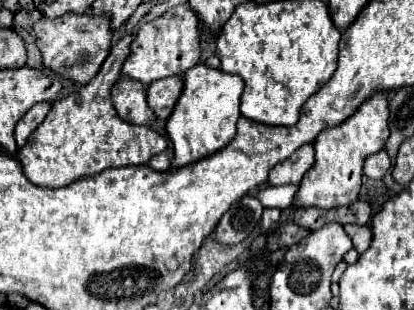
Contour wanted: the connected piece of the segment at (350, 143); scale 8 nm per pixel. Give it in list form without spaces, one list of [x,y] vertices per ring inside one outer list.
[[[379,95],[379,99],[371,99],[371,103],[363,103],[359,113],[355,113],[353,119],[347,119],[343,127],[323,131],[323,135],[319,135],[319,139],[315,139],[313,143],[315,163],[299,185],[299,191],[293,199],[293,209],[305,209],[305,207],[333,209],[355,203],[361,191],[365,159],[381,151],[389,139],[387,119],[389,119],[387,95]]]

